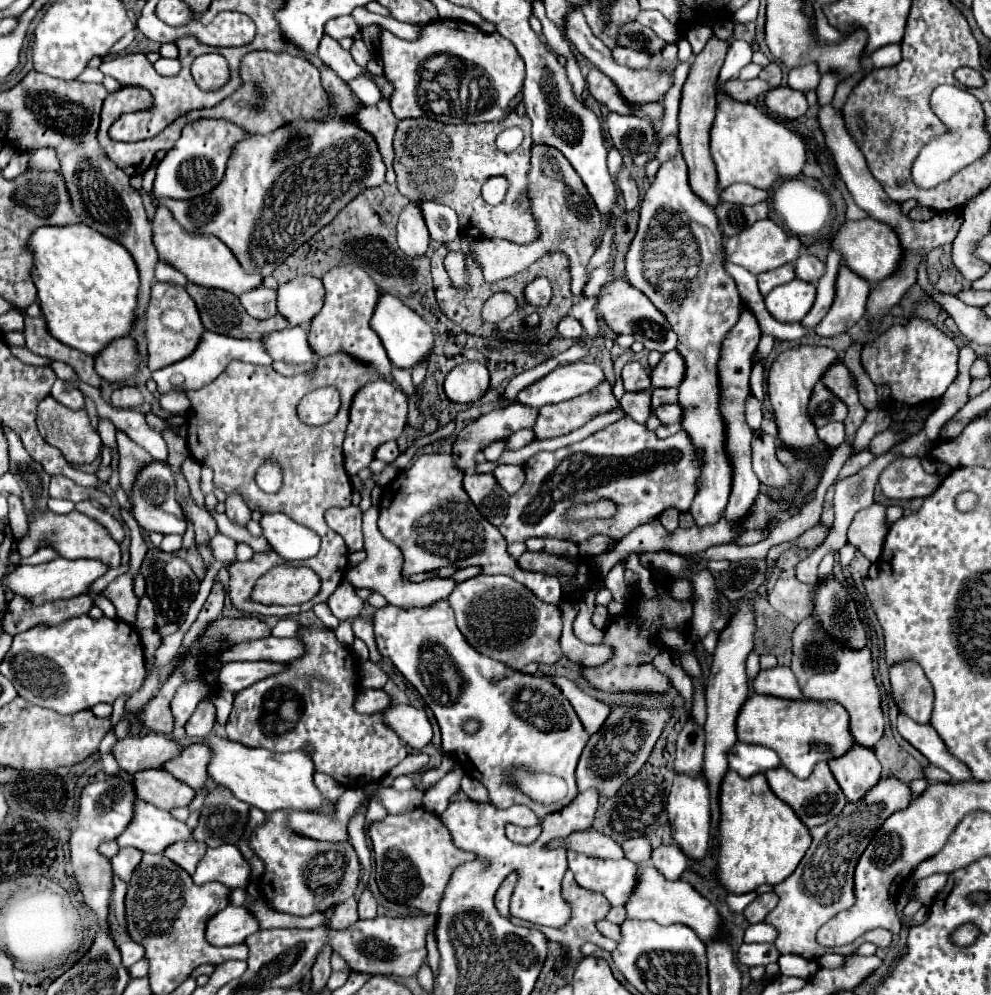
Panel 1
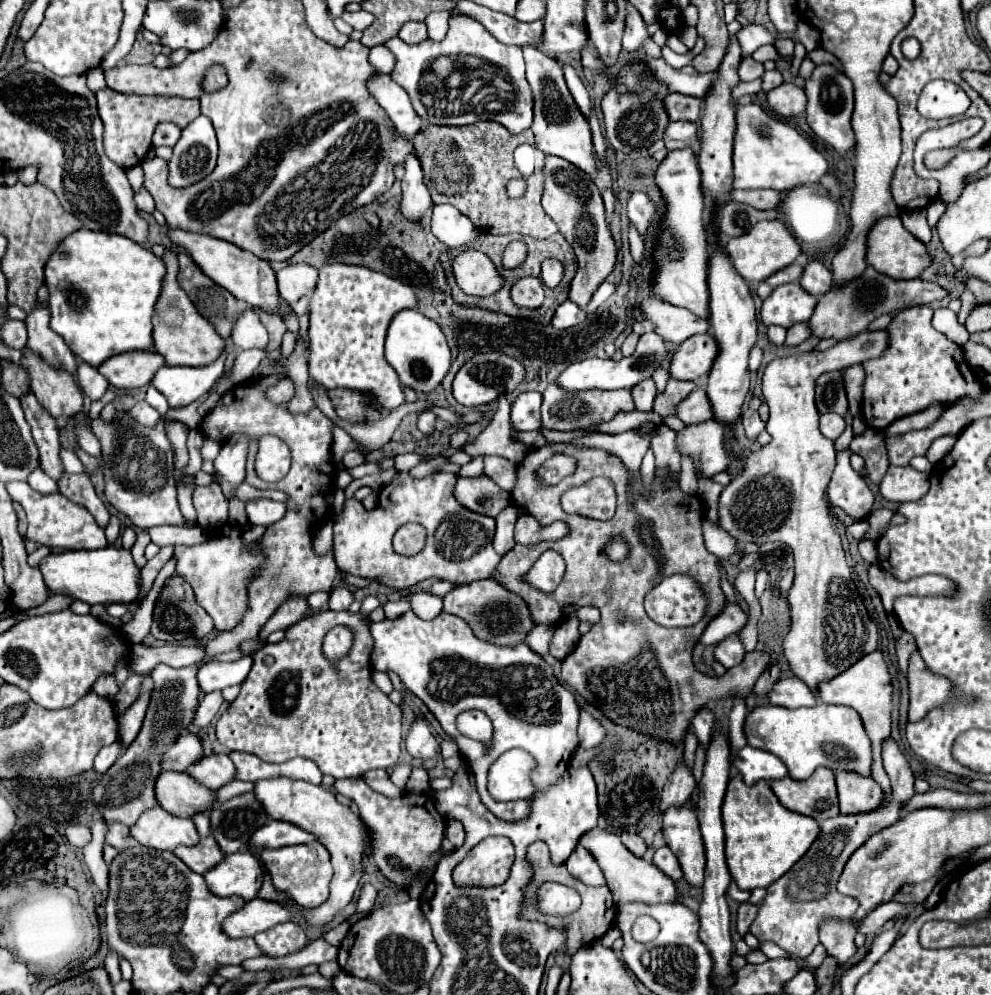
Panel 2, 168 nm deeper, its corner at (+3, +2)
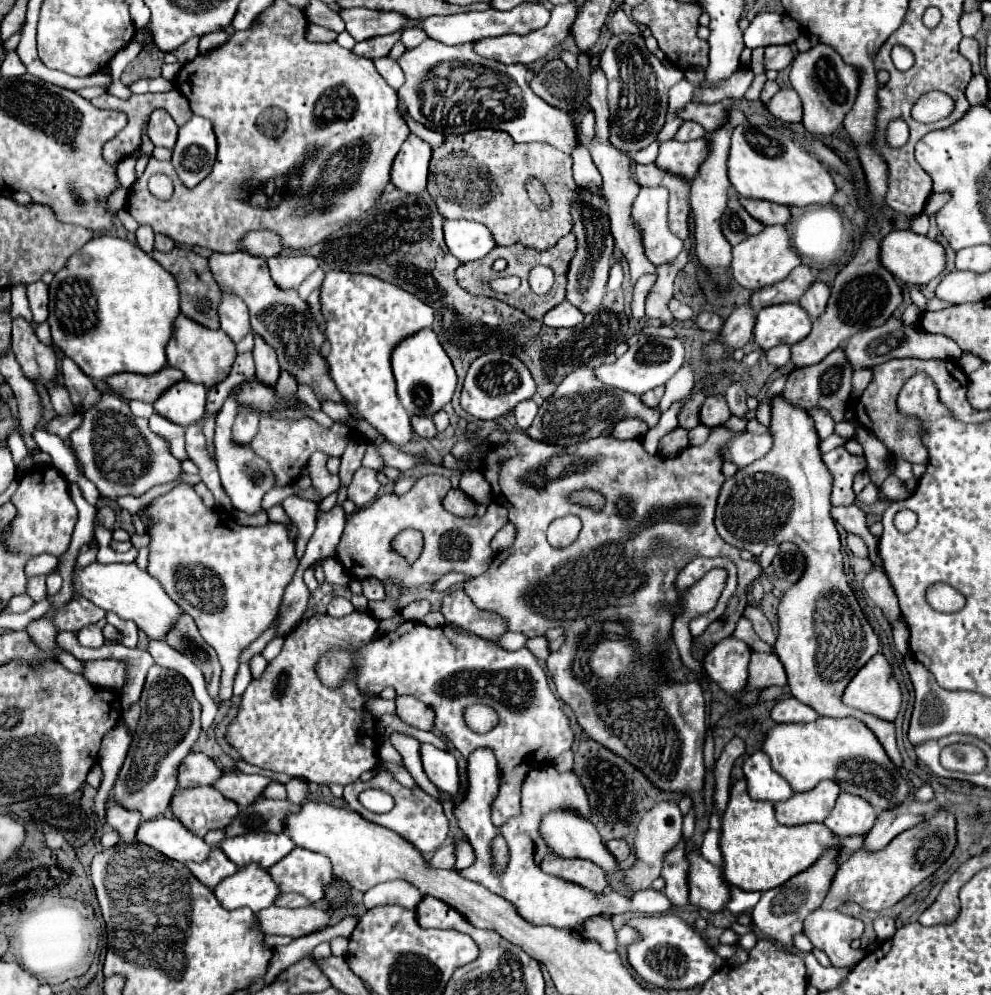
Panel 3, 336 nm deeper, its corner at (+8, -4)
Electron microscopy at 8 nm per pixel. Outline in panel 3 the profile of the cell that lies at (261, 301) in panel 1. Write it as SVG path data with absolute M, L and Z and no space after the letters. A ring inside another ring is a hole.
M255 335L253 359L255 359L255 367L257 367L257 377L263 383L275 385L281 369L277 363L277 355L273 355L273 347L267 347L267 343L261 339L261 335Z

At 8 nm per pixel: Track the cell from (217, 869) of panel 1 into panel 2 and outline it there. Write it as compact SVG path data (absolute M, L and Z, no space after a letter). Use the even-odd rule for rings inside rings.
M238 851L226 855L226 861L222 861L218 869L204 873L204 877L208 889L218 897L236 895L244 901L252 901L262 887L264 871L260 861L250 851Z

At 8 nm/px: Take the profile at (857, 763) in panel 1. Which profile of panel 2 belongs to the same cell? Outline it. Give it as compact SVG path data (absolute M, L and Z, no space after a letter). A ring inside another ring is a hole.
M836 773L836 785L842 815L870 813L882 805L884 793L872 777L858 777L854 773Z

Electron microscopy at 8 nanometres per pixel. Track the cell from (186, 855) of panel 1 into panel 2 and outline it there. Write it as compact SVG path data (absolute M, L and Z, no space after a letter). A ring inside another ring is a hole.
M214 837L202 839L196 847L178 847L174 853L182 857L182 861L186 861L186 865L190 865L190 869L196 873L206 873L224 859L224 853L220 851Z

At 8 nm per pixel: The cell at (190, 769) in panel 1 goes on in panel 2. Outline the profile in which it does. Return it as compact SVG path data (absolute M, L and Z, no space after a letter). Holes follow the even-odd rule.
M212 753L202 761L202 765L194 765L188 773L210 789L220 789L232 781L236 781L236 767L224 753Z

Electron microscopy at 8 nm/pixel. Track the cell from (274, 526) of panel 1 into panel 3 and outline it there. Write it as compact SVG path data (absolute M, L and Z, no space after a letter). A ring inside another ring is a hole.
M233 395L227 397L223 409L217 415L217 423L215 423L215 457L217 457L217 469L221 475L221 483L225 493L231 497L233 507L247 513L247 515L255 515L259 511L263 511L261 507L261 499L263 495L273 487L273 473L269 469L269 465L259 459L251 447L241 447L235 445L231 441L231 425L233 425L233 413L237 413L237 401L233 399Z

